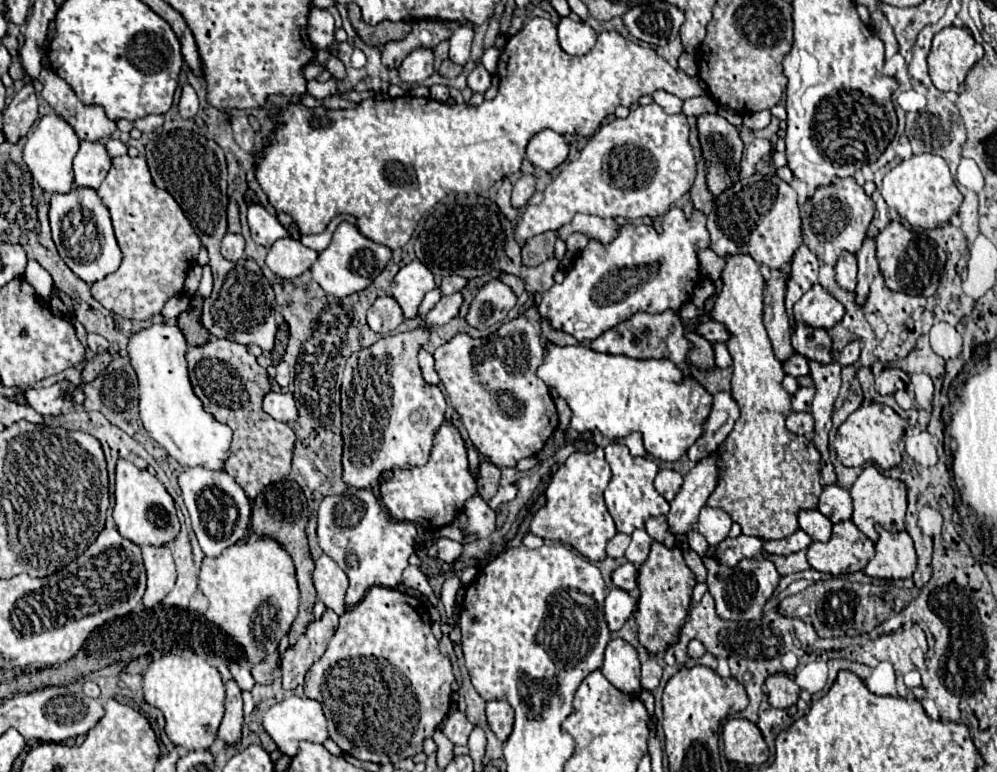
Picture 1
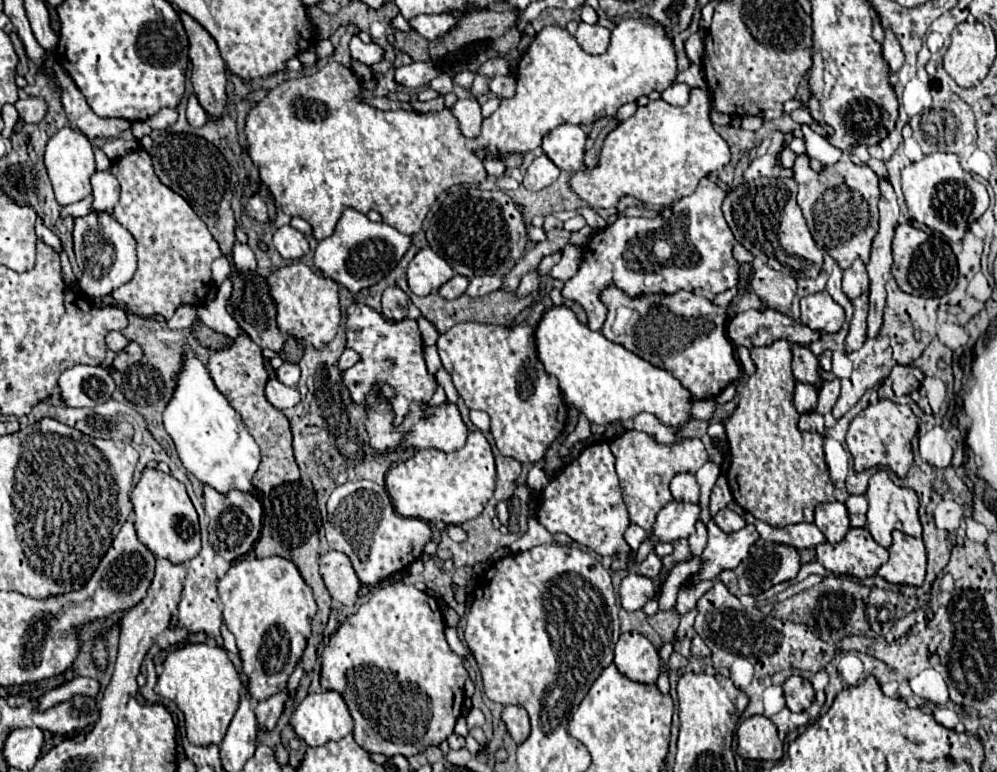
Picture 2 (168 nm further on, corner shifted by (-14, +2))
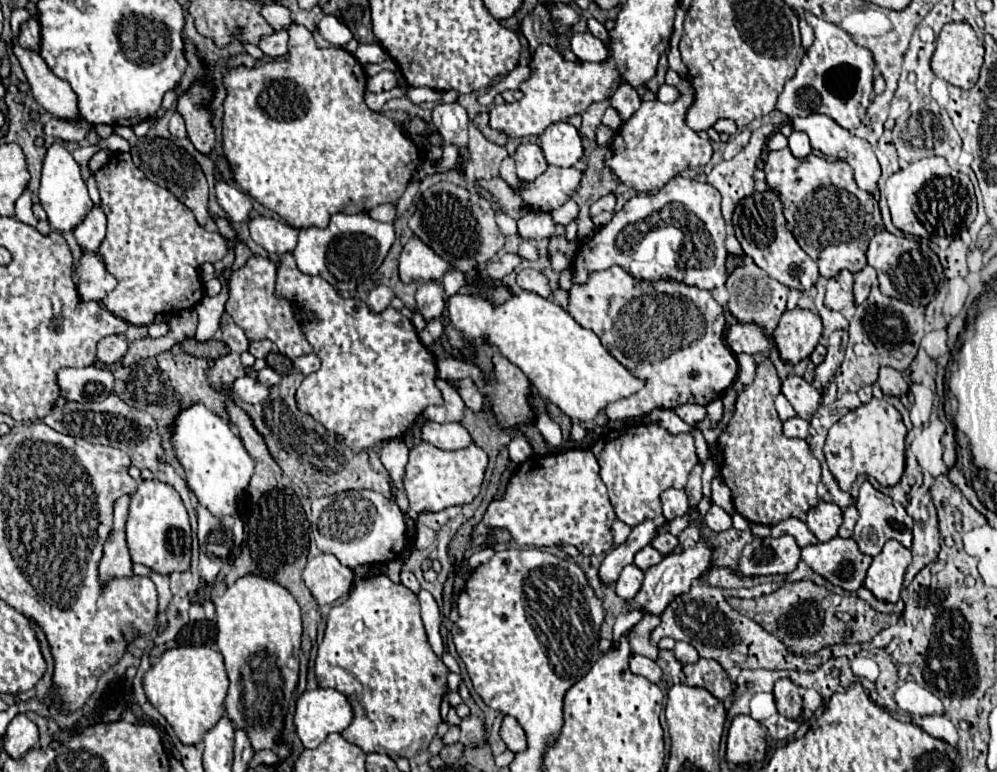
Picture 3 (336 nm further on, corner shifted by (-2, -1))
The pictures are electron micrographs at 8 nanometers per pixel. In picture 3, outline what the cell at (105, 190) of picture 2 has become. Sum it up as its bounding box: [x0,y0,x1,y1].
[74,209,106,253]

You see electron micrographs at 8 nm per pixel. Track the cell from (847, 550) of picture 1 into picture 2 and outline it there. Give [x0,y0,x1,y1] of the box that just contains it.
[816,528,888,578]

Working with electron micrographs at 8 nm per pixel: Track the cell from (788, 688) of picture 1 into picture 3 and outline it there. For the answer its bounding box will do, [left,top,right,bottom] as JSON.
[774,679,802,719]

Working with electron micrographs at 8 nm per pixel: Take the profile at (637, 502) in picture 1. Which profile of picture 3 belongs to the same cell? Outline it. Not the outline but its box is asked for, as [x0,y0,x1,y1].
[596,423,698,527]

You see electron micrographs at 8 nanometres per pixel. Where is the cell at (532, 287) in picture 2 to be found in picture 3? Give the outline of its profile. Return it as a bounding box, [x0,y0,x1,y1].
[516,269,550,297]

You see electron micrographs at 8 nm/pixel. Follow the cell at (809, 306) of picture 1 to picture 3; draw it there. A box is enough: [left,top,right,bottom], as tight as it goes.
[774,309,822,365]

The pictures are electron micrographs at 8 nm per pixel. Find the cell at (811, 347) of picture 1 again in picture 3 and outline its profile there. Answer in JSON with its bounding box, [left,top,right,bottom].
[726,323,774,355]

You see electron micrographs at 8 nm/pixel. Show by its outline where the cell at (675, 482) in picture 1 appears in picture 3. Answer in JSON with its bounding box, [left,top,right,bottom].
[662,489,690,521]

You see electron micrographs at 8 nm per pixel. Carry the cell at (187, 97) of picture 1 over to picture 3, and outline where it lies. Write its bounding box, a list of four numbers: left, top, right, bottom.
[170,111,186,139]

